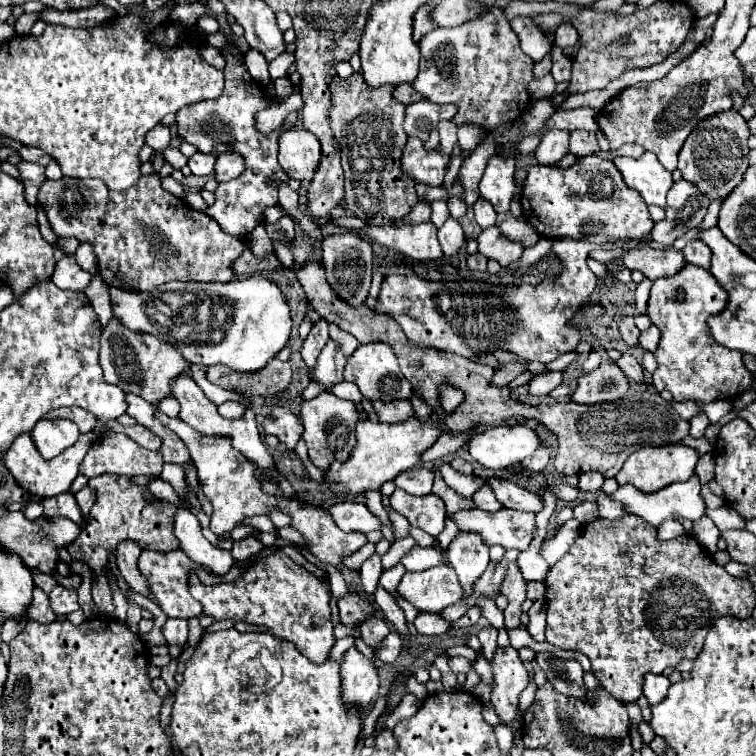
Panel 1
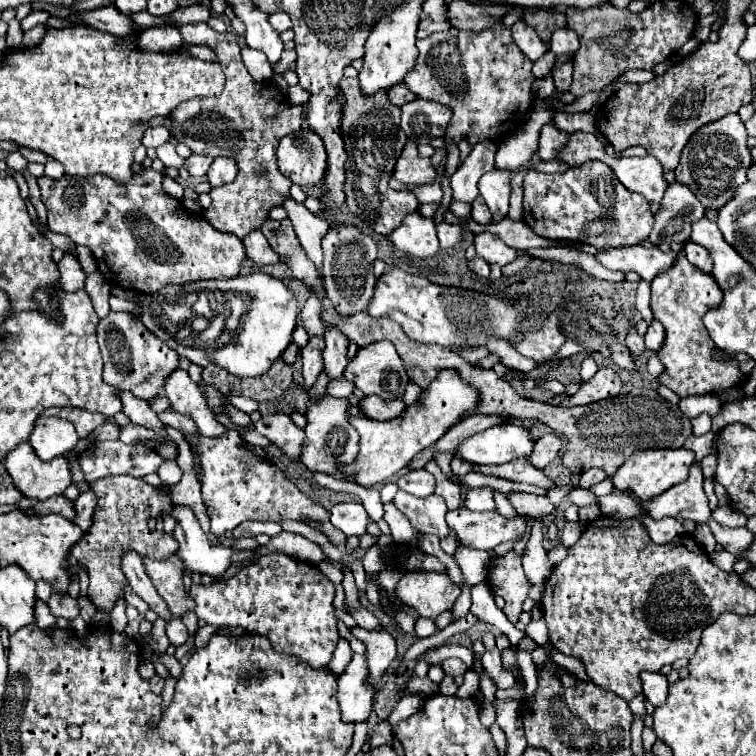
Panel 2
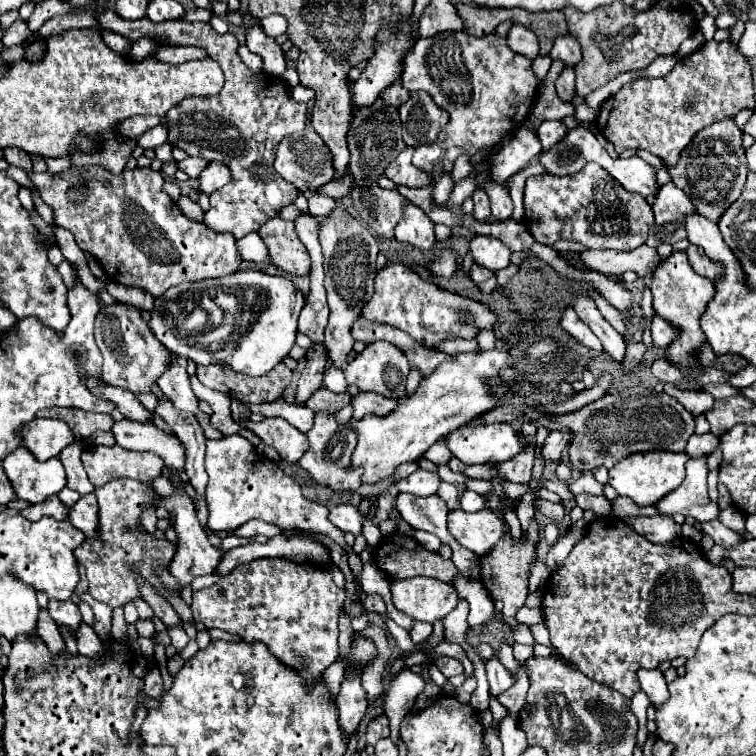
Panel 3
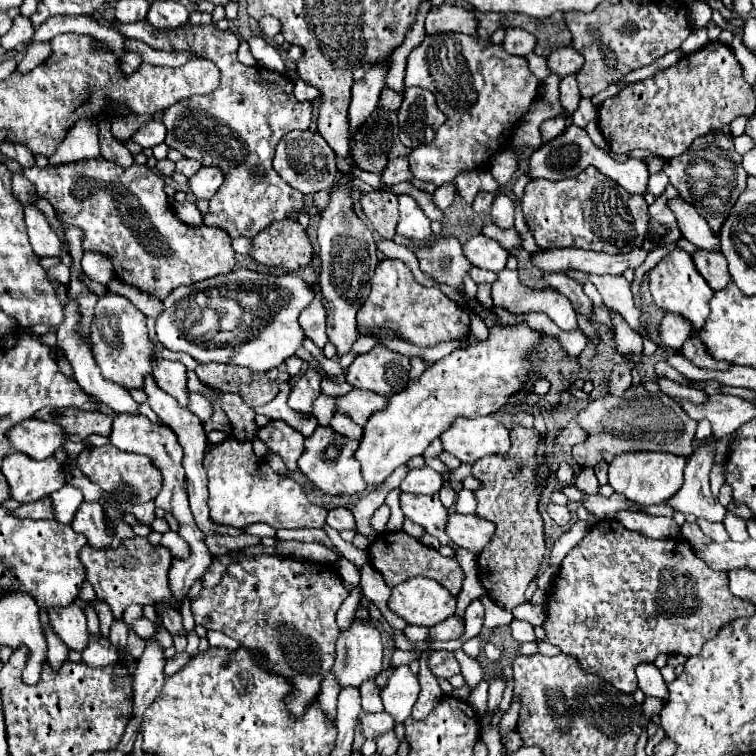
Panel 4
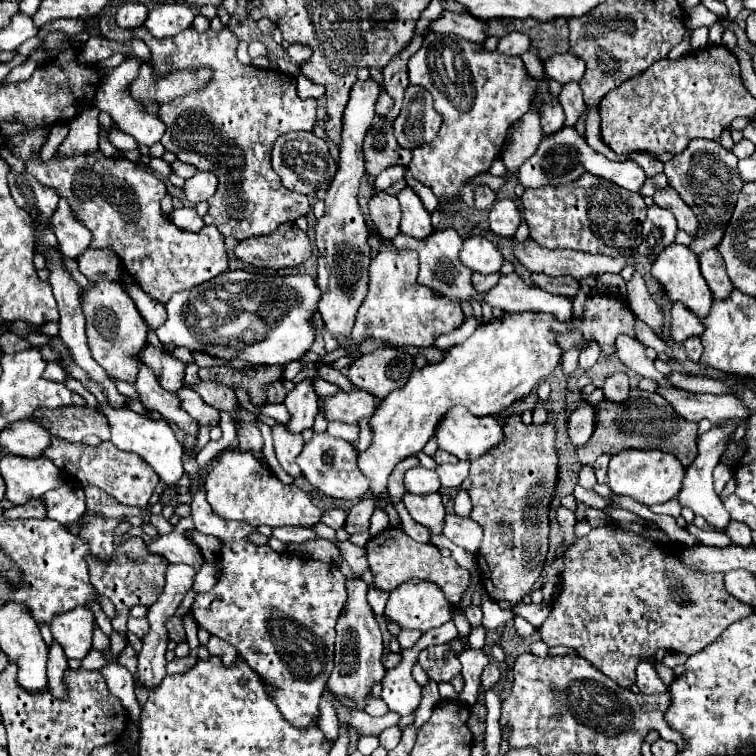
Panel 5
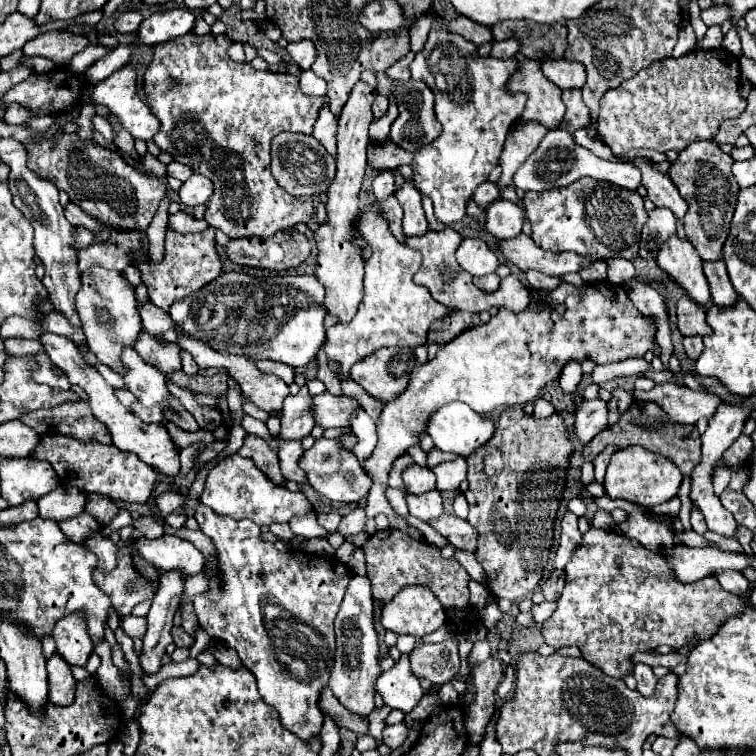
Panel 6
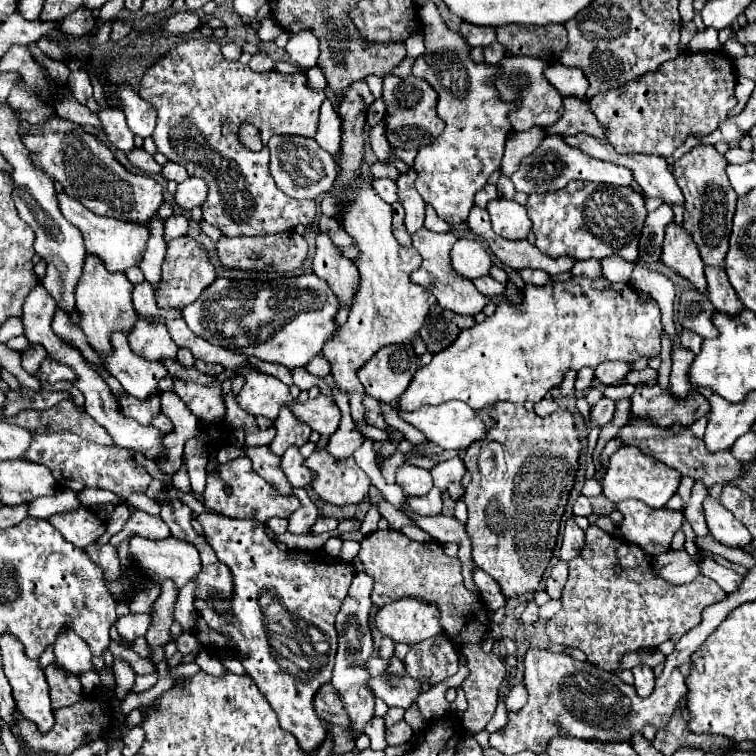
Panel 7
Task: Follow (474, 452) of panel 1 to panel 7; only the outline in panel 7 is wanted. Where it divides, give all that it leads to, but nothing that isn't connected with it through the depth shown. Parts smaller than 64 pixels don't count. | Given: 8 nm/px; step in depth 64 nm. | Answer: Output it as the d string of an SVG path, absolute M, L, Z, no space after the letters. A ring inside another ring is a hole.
M446 402L446 404L440 404L440 406L422 406L422 408L414 410L414 412L398 410L398 416L404 422L412 424L414 428L418 428L430 442L438 444L444 450L468 448L470 444L474 444L476 440L480 440L486 434L486 428L484 428L482 420L464 402Z

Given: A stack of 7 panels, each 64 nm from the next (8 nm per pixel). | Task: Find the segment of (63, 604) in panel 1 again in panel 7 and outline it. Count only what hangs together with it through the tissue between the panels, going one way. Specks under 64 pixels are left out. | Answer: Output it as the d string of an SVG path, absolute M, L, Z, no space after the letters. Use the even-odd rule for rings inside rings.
M62 632L54 644L54 666L66 674L80 676L92 668L92 654L88 644L74 632Z

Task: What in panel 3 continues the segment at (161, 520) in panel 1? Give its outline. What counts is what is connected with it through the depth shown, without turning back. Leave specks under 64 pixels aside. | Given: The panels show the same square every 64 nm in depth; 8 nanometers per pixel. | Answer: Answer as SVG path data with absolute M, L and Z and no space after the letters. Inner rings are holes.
M112 480L110 484L96 488L94 494L100 506L100 538L84 540L82 546L78 546L74 552L78 562L86 568L90 596L106 602L110 608L120 608L134 598L140 598L138 584L132 574L132 566L136 566L140 568L138 572L142 572L146 584L154 584L154 588L158 588L158 594L170 600L174 610L182 616L182 622L192 622L192 610L184 604L184 600L180 596L170 596L170 592L166 592L162 584L158 584L158 576L154 576L154 568L170 564L176 548L168 540L156 540L152 534L142 534L136 528L136 522L140 522L140 512L148 506L156 506L158 494L152 488L134 480Z

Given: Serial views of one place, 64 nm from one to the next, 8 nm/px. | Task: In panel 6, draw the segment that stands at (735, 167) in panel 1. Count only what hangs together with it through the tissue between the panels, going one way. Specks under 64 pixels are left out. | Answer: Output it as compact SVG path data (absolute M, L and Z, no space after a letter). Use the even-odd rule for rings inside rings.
M710 140L692 142L678 154L678 160L672 162L668 174L672 182L678 186L682 198L688 202L688 212L684 216L684 230L686 238L698 250L700 258L706 262L718 260L722 256L722 246L730 232L732 214L736 208L738 184L730 172L734 160L720 150L718 144Z

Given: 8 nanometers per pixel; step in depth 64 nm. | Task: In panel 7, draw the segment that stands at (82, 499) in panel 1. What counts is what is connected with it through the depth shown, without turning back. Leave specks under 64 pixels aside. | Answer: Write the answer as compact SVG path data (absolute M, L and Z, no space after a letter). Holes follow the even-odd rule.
M90 544L86 548L86 552L90 554L90 560L104 570L106 580L114 582L114 580L118 580L122 576L120 574L122 570L120 570L120 562L118 562L118 552L116 552L116 548L112 544L104 544L104 546Z

